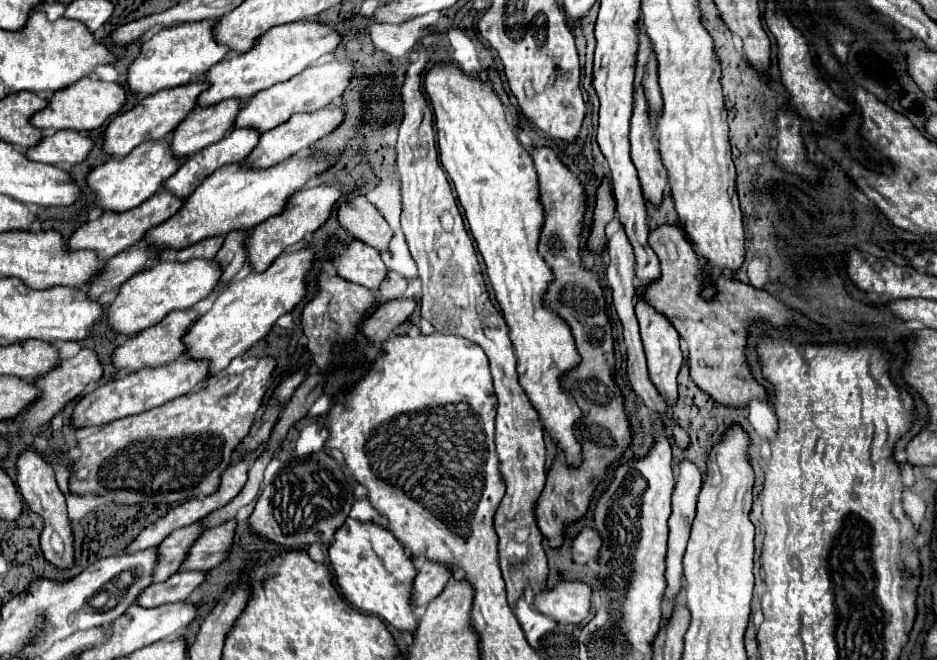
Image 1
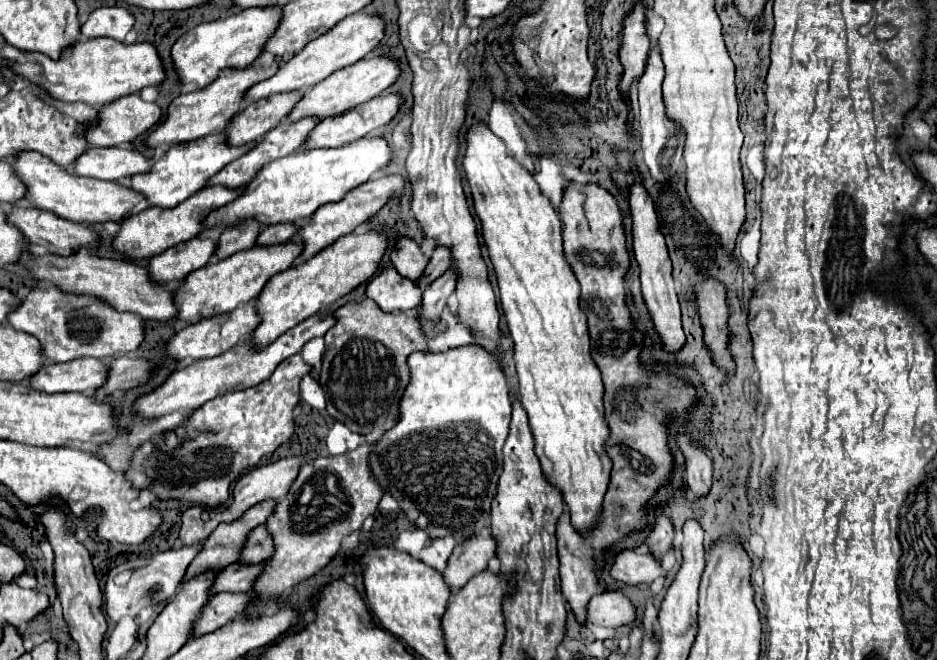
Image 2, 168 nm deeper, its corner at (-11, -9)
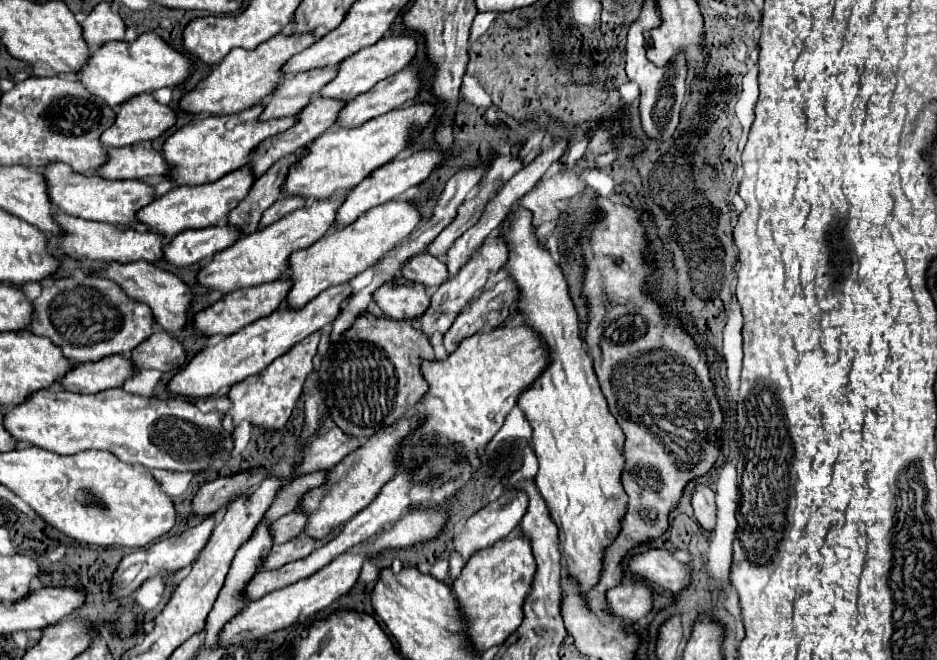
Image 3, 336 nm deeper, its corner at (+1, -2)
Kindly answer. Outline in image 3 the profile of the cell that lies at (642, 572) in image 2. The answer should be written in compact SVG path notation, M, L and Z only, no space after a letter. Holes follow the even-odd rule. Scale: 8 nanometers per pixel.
M649 548L647 552L633 556L629 568L645 580L651 580L651 584L663 586L677 596L691 586L689 566L679 562L669 550Z

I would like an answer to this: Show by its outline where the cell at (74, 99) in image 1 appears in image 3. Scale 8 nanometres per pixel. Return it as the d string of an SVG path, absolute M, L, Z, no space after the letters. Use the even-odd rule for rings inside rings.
M141 94L119 106L117 120L103 132L101 142L105 148L121 148L155 140L175 126L175 122L175 110L159 104L151 94Z

